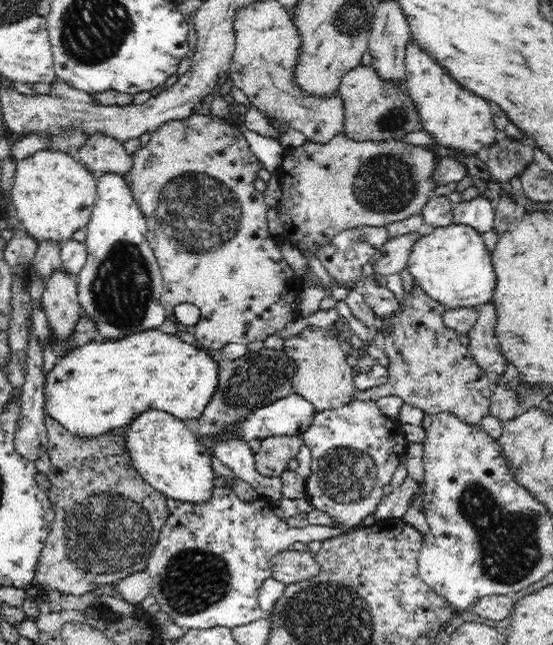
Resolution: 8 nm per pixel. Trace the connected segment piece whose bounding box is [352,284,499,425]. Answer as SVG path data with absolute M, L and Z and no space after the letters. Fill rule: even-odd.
M416 284L410 292L405 292L397 311L377 324L384 336L389 358L388 382L359 391L352 401L377 401L382 396L400 396L404 403L430 415L452 413L462 422L480 425L480 420L489 415L490 394L498 386L499 378L480 369L470 349L460 342L461 334L446 327L442 319L446 309Z

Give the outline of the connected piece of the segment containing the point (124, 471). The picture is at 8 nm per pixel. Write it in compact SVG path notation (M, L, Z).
M51 416L45 417L44 424L51 467L46 473L38 472L36 482L50 499L54 522L36 564L34 583L55 592L83 596L98 586L114 585L127 576L145 571L162 525L169 517L169 507L167 497L150 486L132 465L126 450L126 437L112 433L72 434Z

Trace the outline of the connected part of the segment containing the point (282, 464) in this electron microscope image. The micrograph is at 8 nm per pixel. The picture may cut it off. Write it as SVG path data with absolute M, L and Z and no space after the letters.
M268 437L255 452L255 467L262 476L279 477L291 458L296 458L302 437Z

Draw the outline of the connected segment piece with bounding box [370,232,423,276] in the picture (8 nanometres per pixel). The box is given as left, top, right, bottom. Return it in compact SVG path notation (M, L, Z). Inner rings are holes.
M406 234L389 239L382 245L382 248L372 256L371 265L373 266L373 275L390 276L390 274L399 274L406 268L406 260L410 256L412 246L422 234Z

